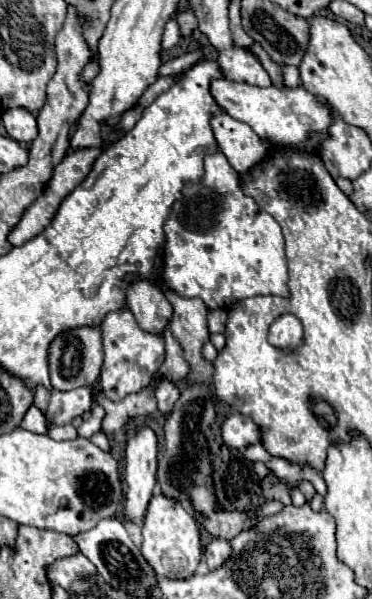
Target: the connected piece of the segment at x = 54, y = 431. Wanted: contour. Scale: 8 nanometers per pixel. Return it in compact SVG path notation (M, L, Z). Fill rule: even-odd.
M49 423L47 435L51 439L57 439L57 441L67 441L69 437L77 437L77 429L73 425L53 425L53 423Z

